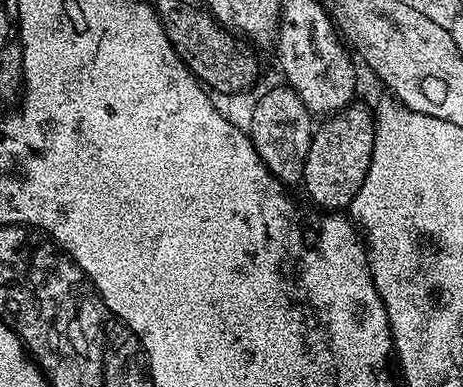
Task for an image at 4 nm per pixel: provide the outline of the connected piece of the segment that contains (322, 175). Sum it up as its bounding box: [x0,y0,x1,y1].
[302,106,375,210]

